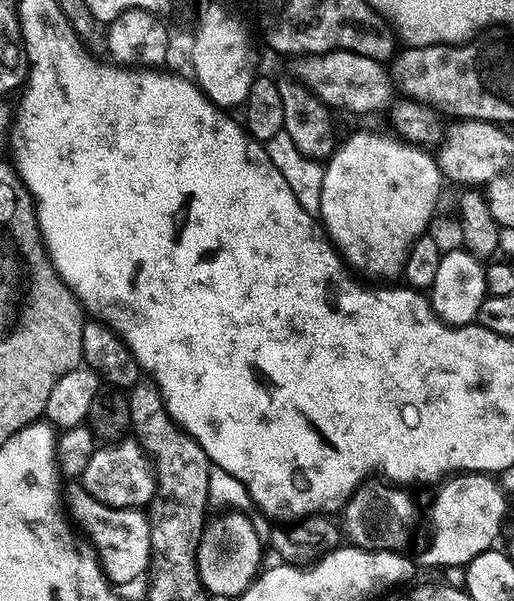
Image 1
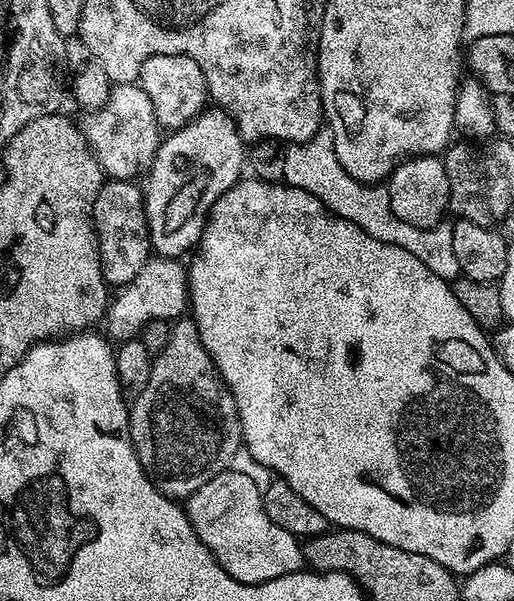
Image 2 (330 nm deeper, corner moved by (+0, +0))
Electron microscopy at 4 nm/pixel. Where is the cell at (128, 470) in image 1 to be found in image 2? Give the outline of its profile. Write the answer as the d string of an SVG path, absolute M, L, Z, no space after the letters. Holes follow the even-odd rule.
M180 318L171 325L172 337L166 342L166 350L152 362L150 382L141 392L135 393L128 414L128 436L132 439L138 462L152 484L163 496L187 498L198 491L210 478L229 471L234 452L242 447L240 415L232 397L213 364L210 354L202 346L195 323Z

